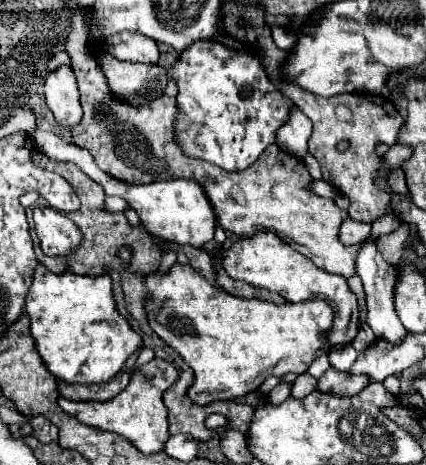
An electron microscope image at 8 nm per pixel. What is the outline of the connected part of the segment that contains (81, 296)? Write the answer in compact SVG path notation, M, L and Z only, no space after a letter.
M44 266L34 270L34 280L26 296L26 312L30 316L30 336L34 338L36 350L44 360L44 366L66 384L102 384L116 376L128 356L142 344L140 336L128 326L128 322L118 314L116 302L112 298L112 282L108 276L80 276L74 272L54 274Z

